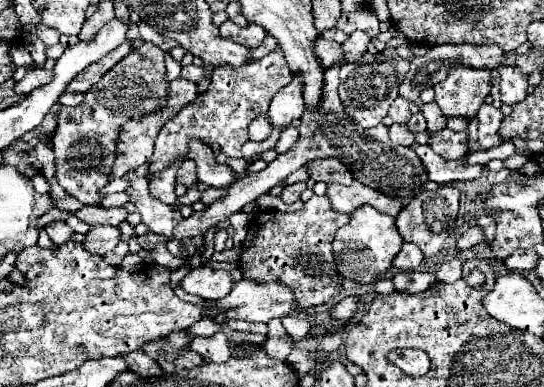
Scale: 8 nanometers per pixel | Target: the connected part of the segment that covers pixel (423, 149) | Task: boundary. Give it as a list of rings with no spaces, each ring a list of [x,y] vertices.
[[[412,144],[412,150],[422,158],[428,178],[438,182],[438,184],[454,184],[454,182],[472,182],[478,180],[484,172],[484,166],[470,166],[462,160],[446,160],[438,156],[430,144]]]

